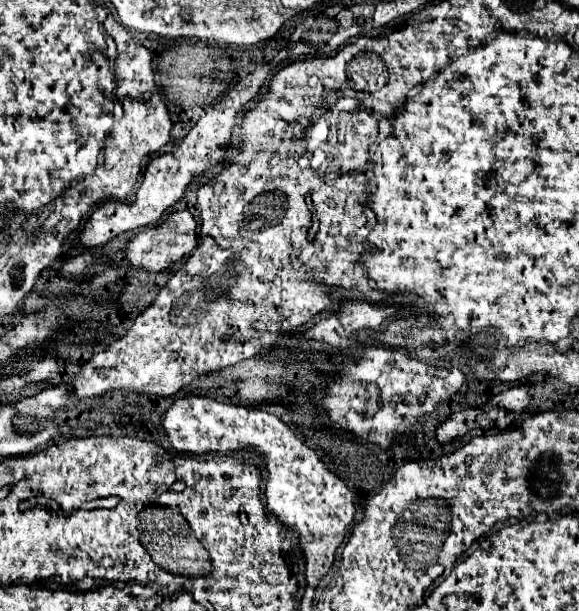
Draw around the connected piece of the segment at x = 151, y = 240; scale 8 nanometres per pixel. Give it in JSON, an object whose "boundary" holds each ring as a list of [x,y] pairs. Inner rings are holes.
{"boundary":[[[178,210],[178,212],[168,214],[162,224],[140,230],[126,246],[126,260],[136,268],[160,272],[174,266],[178,260],[182,260],[188,252],[196,248],[196,244],[198,244],[198,234],[196,234],[194,216],[188,210]]]}

